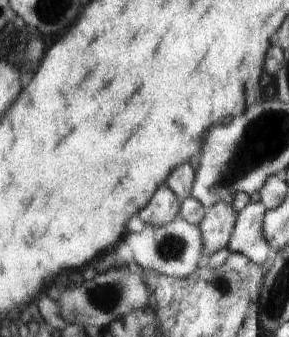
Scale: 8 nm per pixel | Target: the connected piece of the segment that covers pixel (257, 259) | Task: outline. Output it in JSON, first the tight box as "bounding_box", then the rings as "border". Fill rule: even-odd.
{"bounding_box":[227,201,272,265],"border":[[[261,201],[248,203],[238,212],[232,237],[228,241],[227,248],[232,253],[242,254],[256,265],[266,265],[272,256],[262,231],[266,210]]]}

